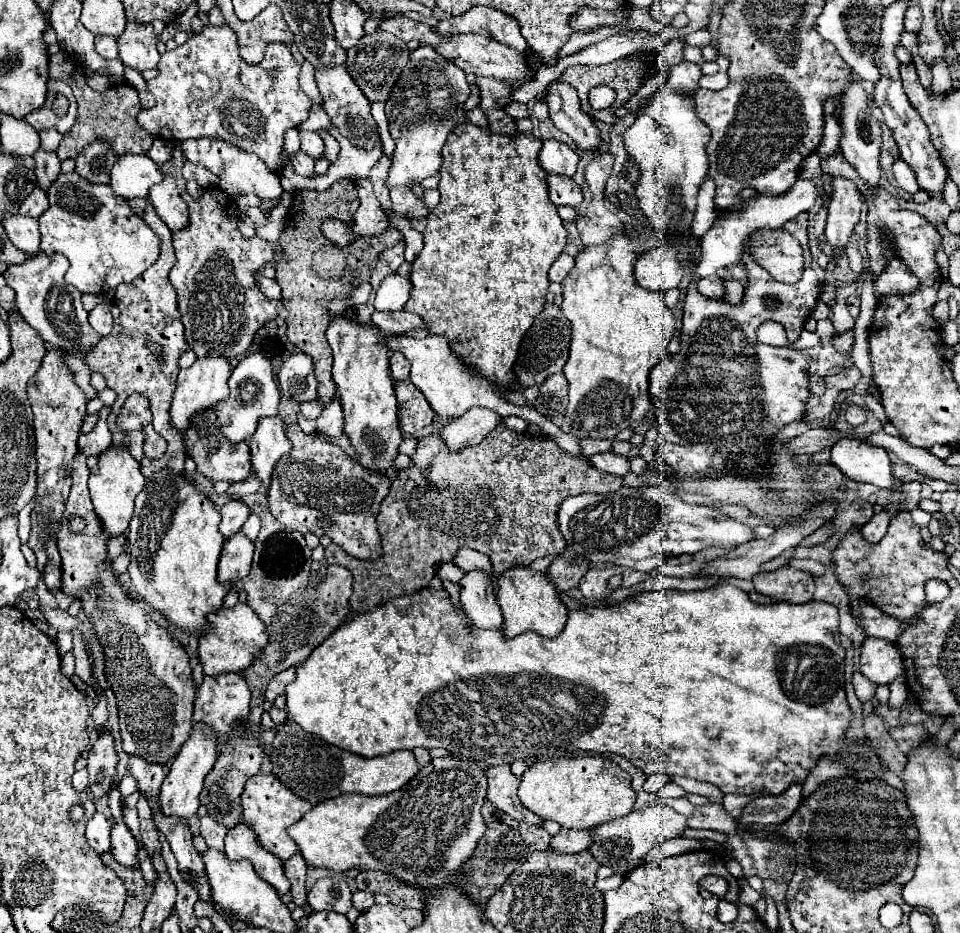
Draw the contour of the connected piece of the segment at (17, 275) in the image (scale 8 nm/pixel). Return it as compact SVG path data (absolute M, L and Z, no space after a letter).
M41 252L27 258L21 266L9 266L3 276L7 286L15 290L17 312L31 328L39 332L41 338L61 350L77 350L81 354L83 346L91 348L101 336L87 322L87 312L81 306L81 292L65 284L65 266L69 266L69 260L63 254L49 258Z

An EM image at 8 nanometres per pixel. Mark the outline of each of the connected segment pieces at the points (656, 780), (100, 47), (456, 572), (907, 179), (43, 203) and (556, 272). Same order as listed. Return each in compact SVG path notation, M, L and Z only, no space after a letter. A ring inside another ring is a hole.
M651 774L651 776L647 776L647 780L645 780L645 784L643 784L643 790L645 792L657 792L663 784L667 784L671 778L667 776L667 774Z
M95 36L95 50L103 58L119 58L117 40L111 36Z
M449 562L449 564L439 564L439 568L437 568L437 576L441 578L441 580L449 580L449 582L459 582L459 578L463 578L463 572L453 564L453 562Z
M897 158L897 160L893 162L893 174L895 174L897 184L899 184L905 192L915 194L915 192L919 190L919 184L917 184L917 180L915 180L915 172L913 172L901 158Z
M35 188L21 204L21 214L23 216L33 216L33 218L39 218L45 210L49 208L49 202L47 202L47 194L41 190L41 188Z
M559 254L559 258L553 262L551 270L549 270L549 280L551 282L563 282L563 278L569 274L571 266L575 266L575 258L569 254Z

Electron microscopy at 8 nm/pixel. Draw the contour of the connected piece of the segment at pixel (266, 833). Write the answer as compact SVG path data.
M255 774L245 784L245 790L241 794L241 806L243 806L241 820L247 822L247 826L251 830L255 830L257 842L265 850L271 850L271 854L275 854L281 860L287 860L289 856L297 854L297 844L287 836L285 830L291 824L295 824L299 818L303 818L303 814L307 814L313 808L309 802L295 796L287 786L281 784L281 780L277 776L273 776L273 774L269 774L269 776Z

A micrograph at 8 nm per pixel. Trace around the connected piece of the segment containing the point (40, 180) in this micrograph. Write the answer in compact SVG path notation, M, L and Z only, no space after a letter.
M41 148L35 152L33 160L35 160L37 184L47 192L49 186L57 180L57 174L61 174L61 162L55 152L45 152Z

